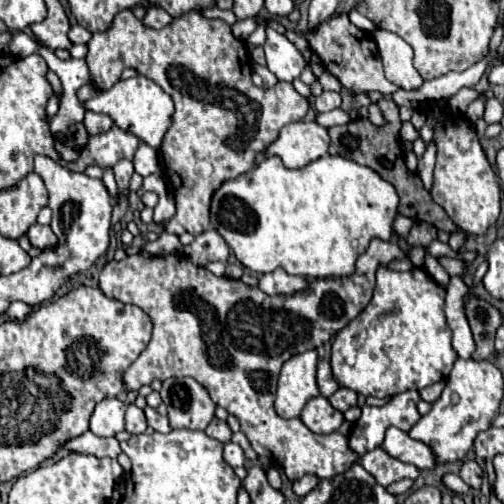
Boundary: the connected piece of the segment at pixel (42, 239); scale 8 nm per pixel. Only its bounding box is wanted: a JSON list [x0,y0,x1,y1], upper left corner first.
[27,224,57,250]

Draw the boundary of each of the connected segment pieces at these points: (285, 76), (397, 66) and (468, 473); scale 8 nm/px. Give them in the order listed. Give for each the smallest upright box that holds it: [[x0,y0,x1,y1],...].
[[263,28,305,82],[373,30,421,90],[461,460,483,488]]

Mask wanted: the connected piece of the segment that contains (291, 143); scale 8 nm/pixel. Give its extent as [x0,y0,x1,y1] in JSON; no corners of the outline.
[263,122,329,168]

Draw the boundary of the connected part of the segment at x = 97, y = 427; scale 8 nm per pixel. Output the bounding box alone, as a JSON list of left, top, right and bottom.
[91,398,125,438]

